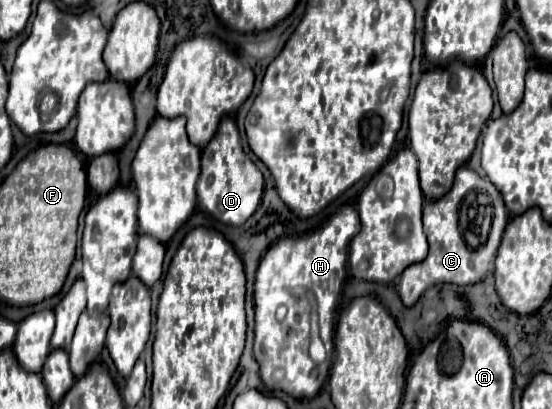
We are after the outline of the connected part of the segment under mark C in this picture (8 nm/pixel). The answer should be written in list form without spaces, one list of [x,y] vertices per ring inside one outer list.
[[[460,166],[456,170],[456,180],[454,180],[452,190],[448,194],[444,194],[442,198],[428,200],[424,204],[422,220],[424,220],[424,232],[428,236],[430,252],[422,262],[410,264],[400,274],[398,294],[404,302],[404,306],[414,306],[418,302],[418,298],[424,294],[424,290],[428,290],[430,286],[434,286],[438,282],[452,282],[458,286],[466,286],[466,284],[474,284],[480,278],[484,278],[496,258],[496,250],[500,246],[500,236],[508,224],[508,212],[506,212],[502,194],[488,178],[478,176],[468,166]]]

